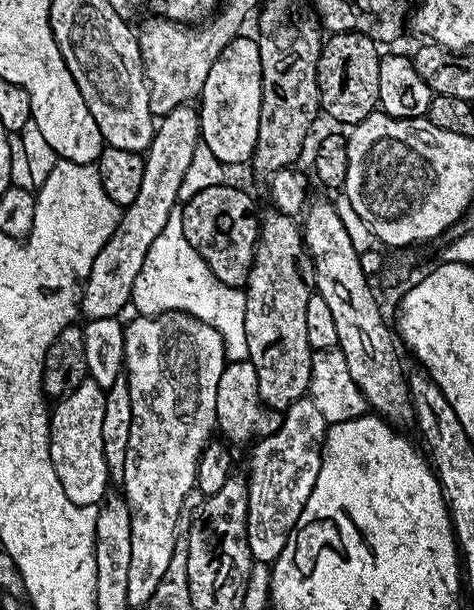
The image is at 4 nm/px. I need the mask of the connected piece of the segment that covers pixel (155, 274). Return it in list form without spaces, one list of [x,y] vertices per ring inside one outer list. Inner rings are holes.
[[[174,209],[168,216],[168,224],[164,224],[164,232],[152,240],[144,260],[144,273],[134,286],[132,306],[142,316],[175,313],[190,314],[196,320],[204,320],[204,324],[220,332],[226,345],[227,362],[245,362],[248,359],[248,336],[244,332],[246,291],[216,280],[212,268],[204,264],[196,248],[192,248],[184,236],[181,209]]]

